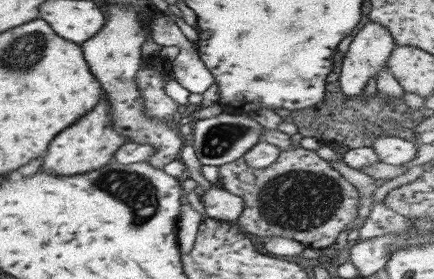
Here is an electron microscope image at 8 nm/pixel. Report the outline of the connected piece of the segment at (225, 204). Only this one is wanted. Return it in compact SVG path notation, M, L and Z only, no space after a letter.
M211 184L211 188L203 193L201 204L204 217L230 222L242 213L243 202L241 199L226 190L215 188L214 184Z

